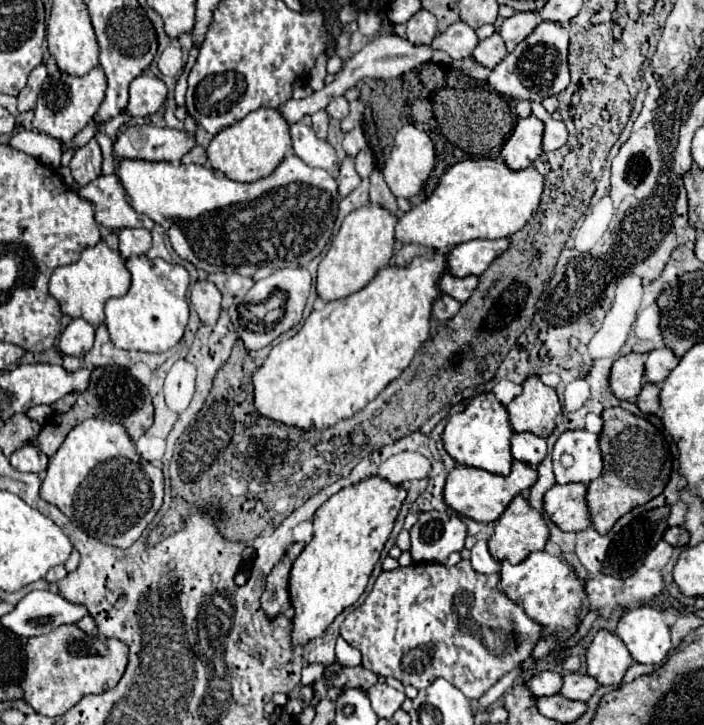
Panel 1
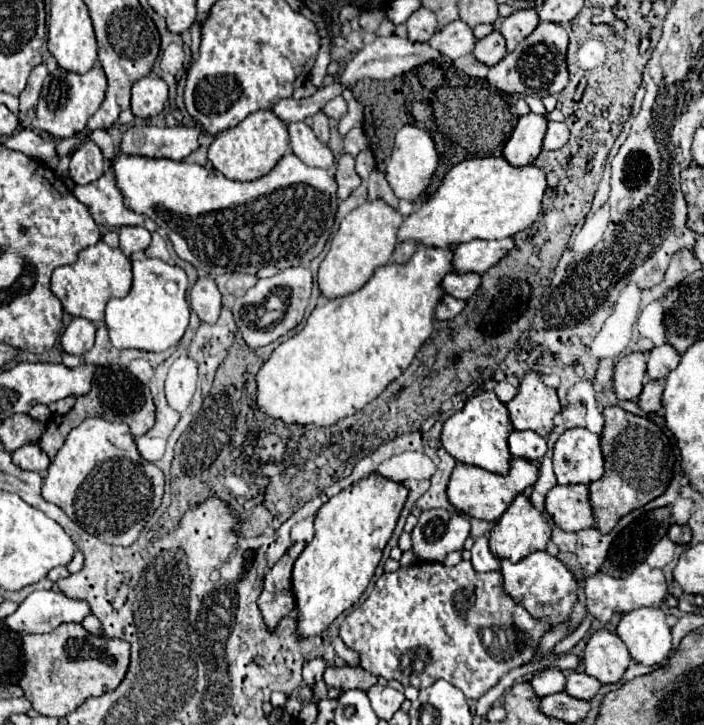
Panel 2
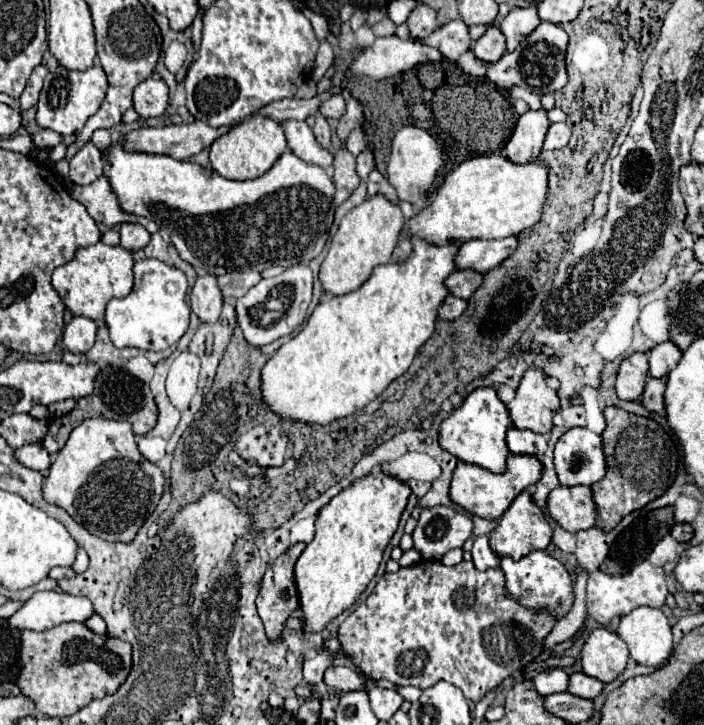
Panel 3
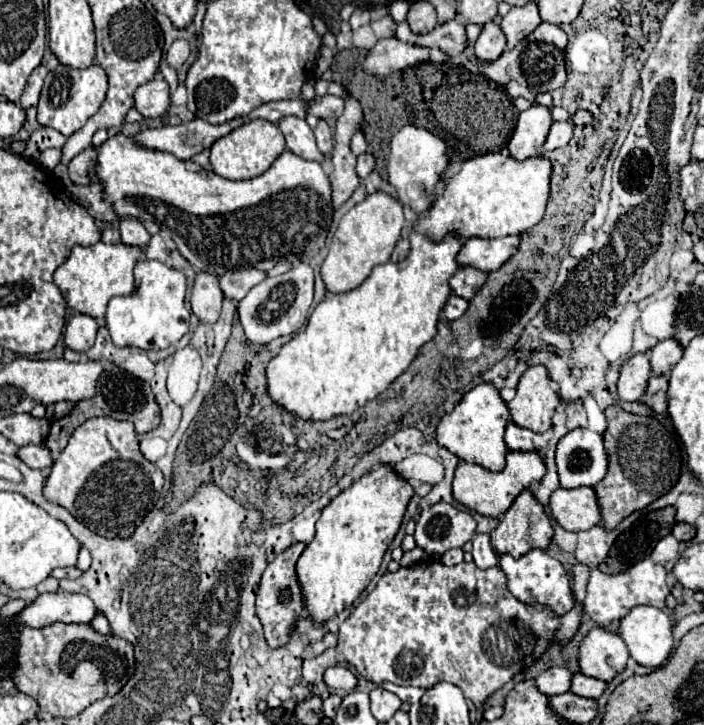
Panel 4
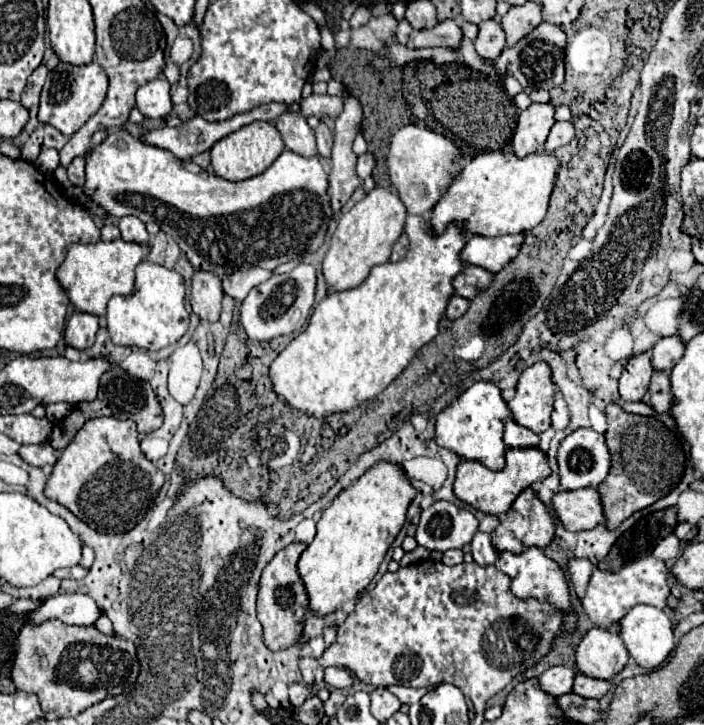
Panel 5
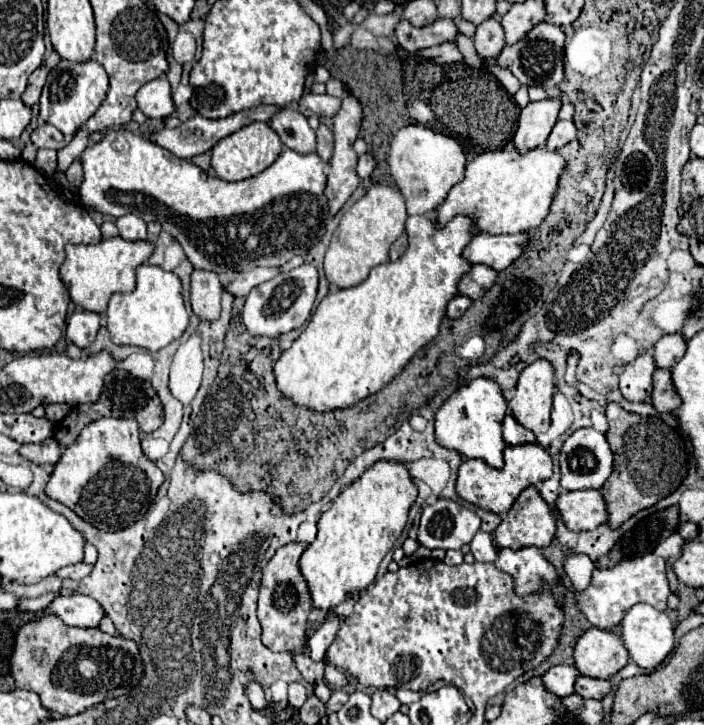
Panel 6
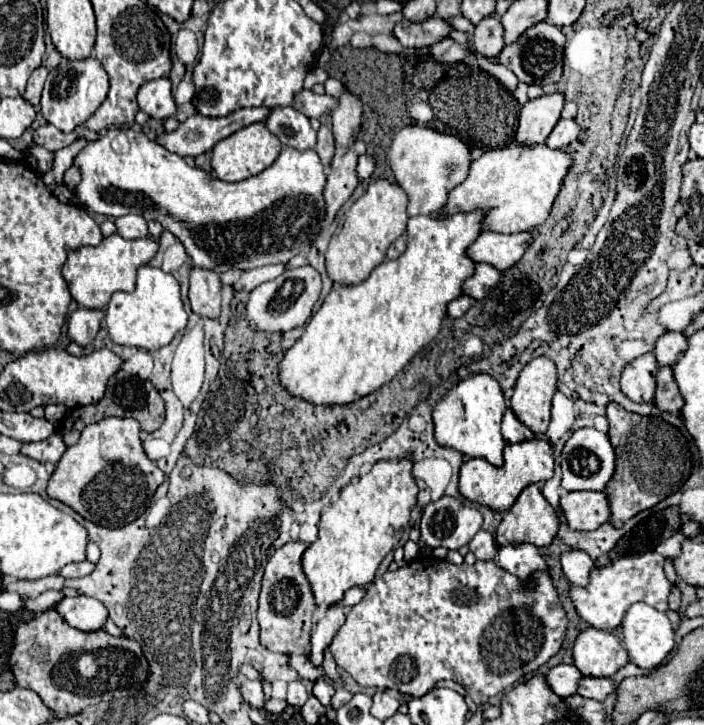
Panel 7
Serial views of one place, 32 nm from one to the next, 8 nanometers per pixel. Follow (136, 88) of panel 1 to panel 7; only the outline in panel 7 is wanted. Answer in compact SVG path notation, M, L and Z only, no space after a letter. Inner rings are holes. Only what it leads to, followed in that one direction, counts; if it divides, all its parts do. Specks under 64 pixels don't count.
M158 78L144 84L138 92L138 106L150 118L170 118L176 114L176 104L170 92L170 80Z

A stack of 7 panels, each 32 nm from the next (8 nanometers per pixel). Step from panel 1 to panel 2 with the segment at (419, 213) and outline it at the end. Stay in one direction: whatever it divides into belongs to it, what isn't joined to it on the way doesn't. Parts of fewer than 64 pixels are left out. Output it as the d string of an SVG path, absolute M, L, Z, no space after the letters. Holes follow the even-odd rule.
M502 156L470 158L456 164L438 190L398 228L398 240L412 240L432 248L452 248L474 238L496 240L518 234L534 224L546 190L546 174L534 164L514 168Z

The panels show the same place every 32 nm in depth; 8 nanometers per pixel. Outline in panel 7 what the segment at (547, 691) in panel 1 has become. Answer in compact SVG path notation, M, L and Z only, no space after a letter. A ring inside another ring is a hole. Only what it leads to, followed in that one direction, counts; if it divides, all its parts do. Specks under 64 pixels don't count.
M558 664L558 666L550 668L550 672L546 674L546 682L548 682L550 690L554 694L558 694L560 698L568 698L568 696L576 694L580 678L582 678L582 674L578 672L578 668L568 666L568 664Z

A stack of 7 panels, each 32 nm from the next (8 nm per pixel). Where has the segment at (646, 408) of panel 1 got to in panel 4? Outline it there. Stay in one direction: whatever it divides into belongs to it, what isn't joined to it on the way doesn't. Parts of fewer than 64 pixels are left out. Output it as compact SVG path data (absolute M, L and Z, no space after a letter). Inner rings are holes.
M650 376L648 380L648 388L646 388L646 394L642 398L642 402L658 412L658 414L664 414L666 408L668 408L668 402L666 402L666 390L668 390L668 378L666 376Z

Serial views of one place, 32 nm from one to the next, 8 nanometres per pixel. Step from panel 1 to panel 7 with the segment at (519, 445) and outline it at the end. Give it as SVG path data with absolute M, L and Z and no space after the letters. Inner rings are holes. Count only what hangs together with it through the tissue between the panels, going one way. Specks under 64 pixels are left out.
M508 408L506 414L504 414L504 420L502 420L502 434L504 434L504 440L514 444L514 442L524 442L524 440L532 440L534 438L534 432L528 430L516 416L514 412Z

